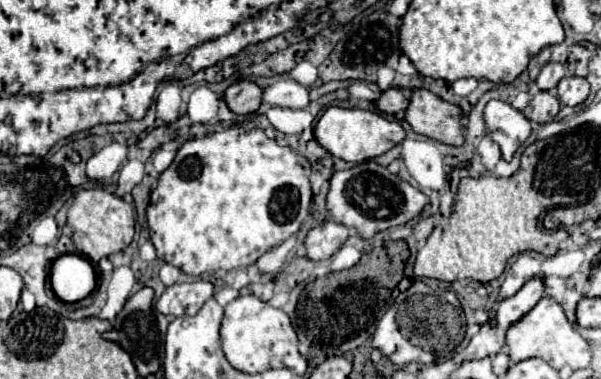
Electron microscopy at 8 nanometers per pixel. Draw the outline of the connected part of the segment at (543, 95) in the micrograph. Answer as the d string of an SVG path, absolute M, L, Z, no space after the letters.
M539 90L537 94L531 96L523 114L535 124L545 124L545 122L551 122L559 110L561 110L561 104L559 104L559 98L555 96L555 92Z

